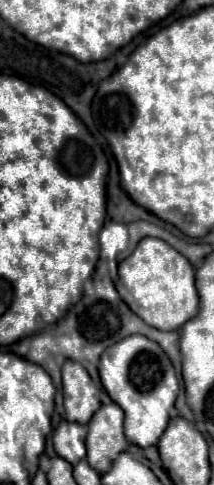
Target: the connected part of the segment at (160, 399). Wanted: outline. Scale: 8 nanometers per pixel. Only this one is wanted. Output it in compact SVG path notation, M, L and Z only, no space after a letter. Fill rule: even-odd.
M131 334L129 338L123 338L121 342L117 342L117 346L109 346L109 350L101 354L99 374L103 388L107 390L111 400L117 402L125 412L127 440L141 448L155 446L169 422L169 412L179 394L175 368L169 362L165 350L161 350L157 342L145 338L143 334Z

